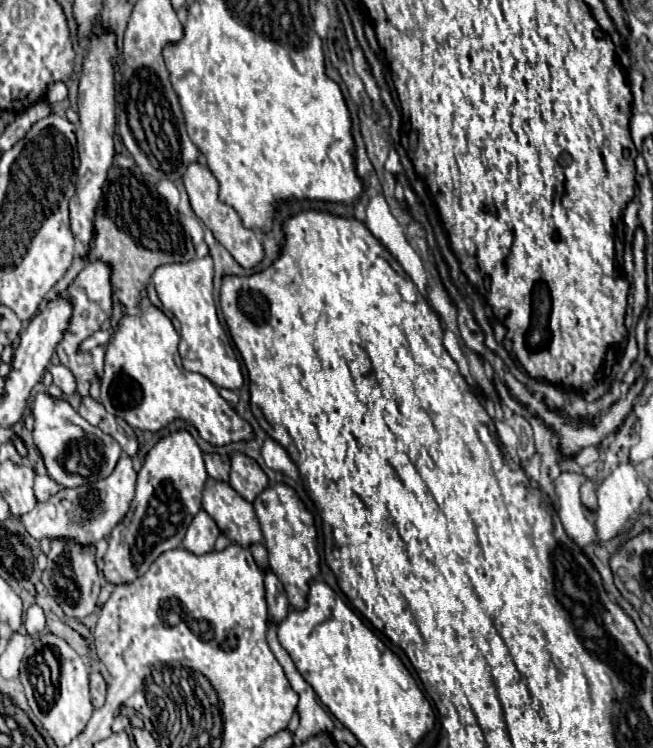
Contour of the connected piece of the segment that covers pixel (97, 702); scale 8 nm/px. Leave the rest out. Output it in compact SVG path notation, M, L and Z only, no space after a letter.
M98 671L90 673L90 697L94 707L102 707L106 699L106 681Z

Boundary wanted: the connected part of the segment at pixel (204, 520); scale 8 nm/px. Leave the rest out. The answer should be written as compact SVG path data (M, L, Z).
M200 511L190 523L186 537L182 541L182 547L188 549L190 553L210 553L214 549L218 535L220 531L212 521L212 517L206 511Z

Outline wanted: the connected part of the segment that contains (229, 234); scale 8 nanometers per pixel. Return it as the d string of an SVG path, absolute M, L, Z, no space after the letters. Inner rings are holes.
M192 163L184 175L184 187L188 191L188 197L190 197L190 205L196 213L198 219L202 219L202 223L214 233L216 241L220 241L226 251L244 267L244 269L252 269L256 267L262 259L264 259L264 247L262 247L262 239L256 231L250 231L246 227L242 227L242 221L238 217L238 213L224 205L220 199L218 199L218 181L216 177L212 175L212 171L200 163Z

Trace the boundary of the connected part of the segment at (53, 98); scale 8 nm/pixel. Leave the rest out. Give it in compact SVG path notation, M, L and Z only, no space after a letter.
M62 81L50 83L46 89L46 101L48 103L58 103L58 101L66 99L66 95L68 95L68 91L66 91L66 85Z

